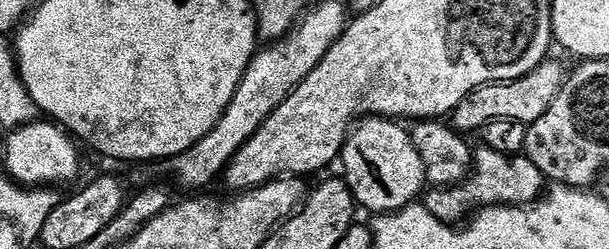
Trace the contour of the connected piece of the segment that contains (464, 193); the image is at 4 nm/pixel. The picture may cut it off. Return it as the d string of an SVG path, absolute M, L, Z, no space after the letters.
M479 146L474 151L474 165L470 169L470 175L463 183L430 187L421 196L420 203L428 209L428 213L432 213L432 217L436 217L436 221L458 225L471 213L484 207L526 207L529 203L536 203L543 198L547 187L546 175L540 173L536 165L532 165L525 153L505 155L496 153L496 149Z

